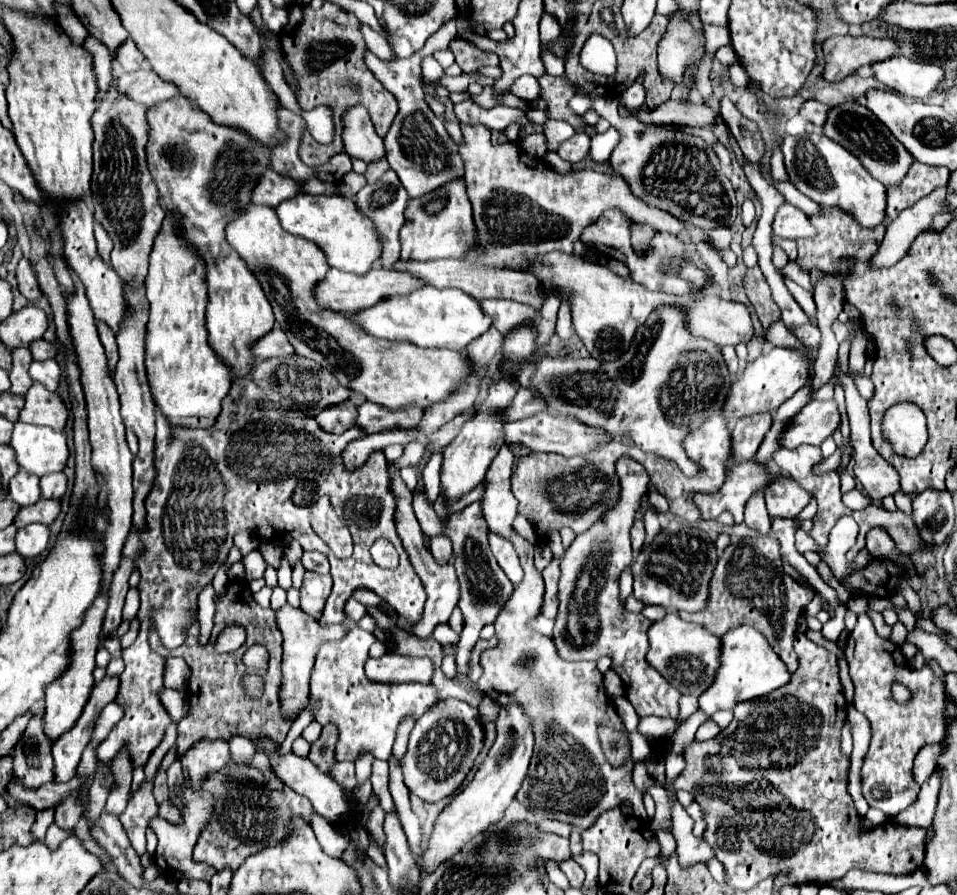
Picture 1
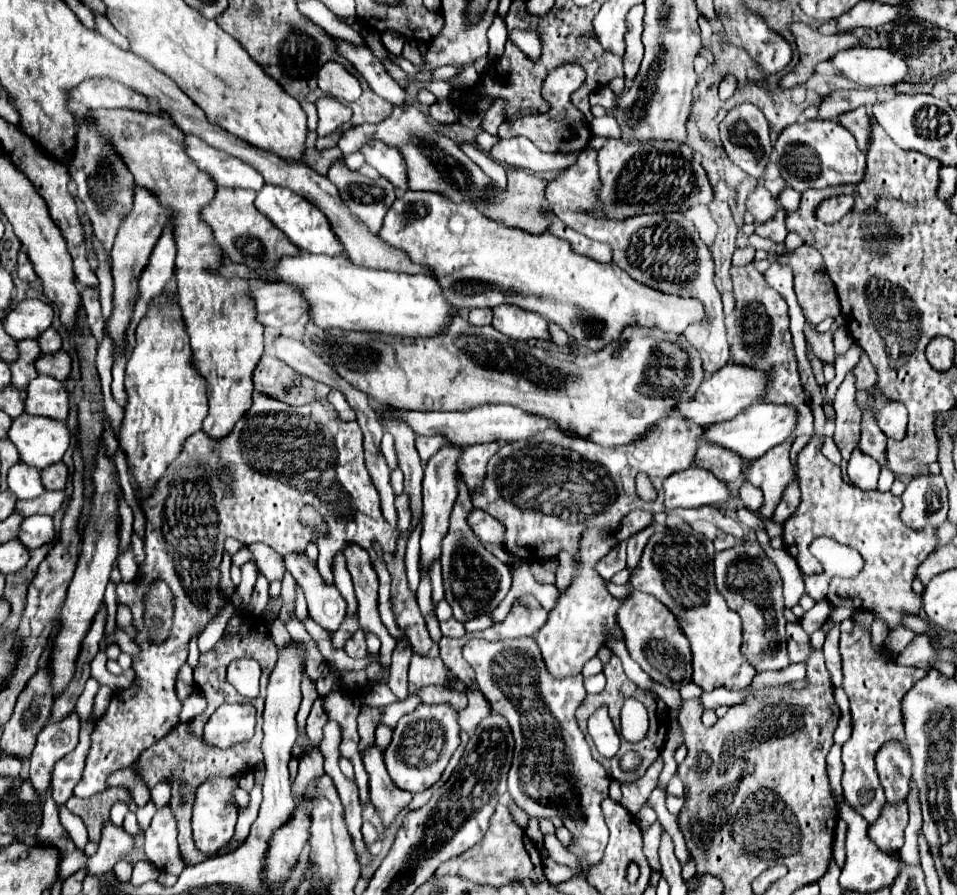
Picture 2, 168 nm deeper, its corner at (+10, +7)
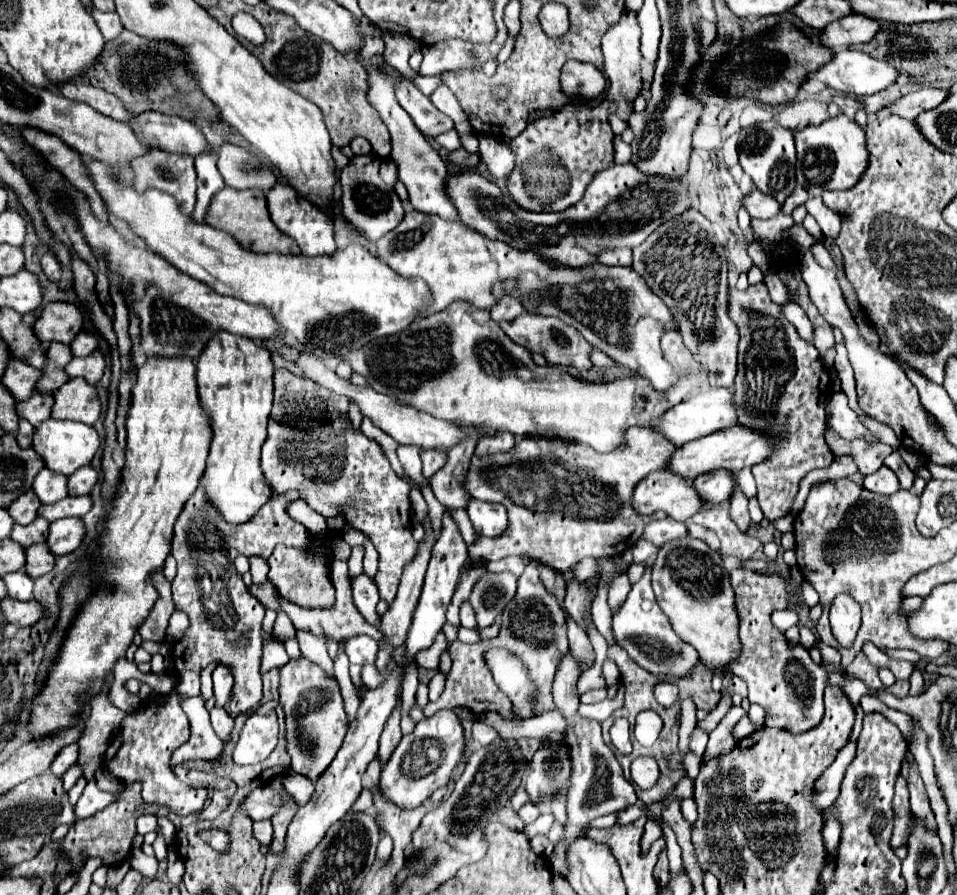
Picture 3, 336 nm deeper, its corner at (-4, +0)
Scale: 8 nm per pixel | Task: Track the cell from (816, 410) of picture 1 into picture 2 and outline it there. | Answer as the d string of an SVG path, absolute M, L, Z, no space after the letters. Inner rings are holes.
M756 403L742 411L738 417L722 423L714 423L706 427L706 439L712 443L718 443L730 451L736 451L742 457L758 459L766 451L774 449L782 441L794 435L796 425L796 413L792 405L774 405L774 403Z

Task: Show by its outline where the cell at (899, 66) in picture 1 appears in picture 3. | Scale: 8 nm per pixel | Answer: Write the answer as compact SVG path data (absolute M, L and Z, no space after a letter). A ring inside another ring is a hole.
M842 48L842 50L836 50L834 52L832 60L826 66L810 72L808 78L820 80L826 86L830 86L830 88L834 88L838 92L844 92L844 94L862 96L862 94L880 92L880 90L888 88L890 84L894 84L896 78L898 78L898 72L886 60L876 60L876 58L868 56L866 52L858 52L858 50L852 50L852 48Z

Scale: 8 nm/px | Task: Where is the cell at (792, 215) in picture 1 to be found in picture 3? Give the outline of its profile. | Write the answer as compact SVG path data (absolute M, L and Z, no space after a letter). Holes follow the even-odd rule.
M750 190L744 198L742 198L742 206L746 208L746 212L752 218L772 218L778 214L780 204L776 200L772 200L772 196L762 194L760 190Z

